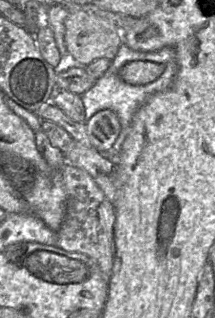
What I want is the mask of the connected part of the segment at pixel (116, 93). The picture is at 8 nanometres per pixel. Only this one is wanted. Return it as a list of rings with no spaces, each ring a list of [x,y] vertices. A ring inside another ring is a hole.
[[[124,43],[120,45],[118,52],[112,60],[108,70],[88,91],[81,95],[81,100],[85,109],[85,122],[88,121],[96,112],[104,109],[110,109],[115,112],[120,121],[121,131],[119,136],[110,150],[104,153],[119,153],[121,151],[123,142],[125,141],[130,131],[131,123],[137,110],[146,102],[150,96],[170,87],[175,79],[177,71],[178,64],[176,61],[175,51],[172,48],[164,47],[158,51],[141,52],[132,50]],[[132,61],[148,61],[157,64],[164,64],[166,66],[161,76],[154,82],[146,85],[135,86],[124,82],[119,75],[121,68],[125,64]]]

